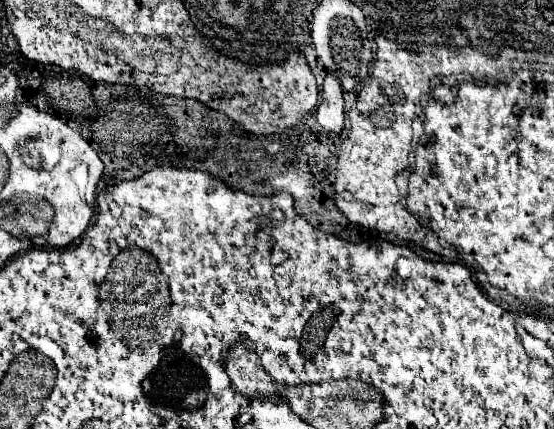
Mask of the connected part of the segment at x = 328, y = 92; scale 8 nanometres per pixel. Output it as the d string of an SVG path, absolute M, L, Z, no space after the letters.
M333 74L325 76L323 88L321 88L321 100L317 104L315 116L317 122L327 130L327 132L341 132L343 124L345 124L345 116L343 116L343 94L341 94L341 86L337 84Z

